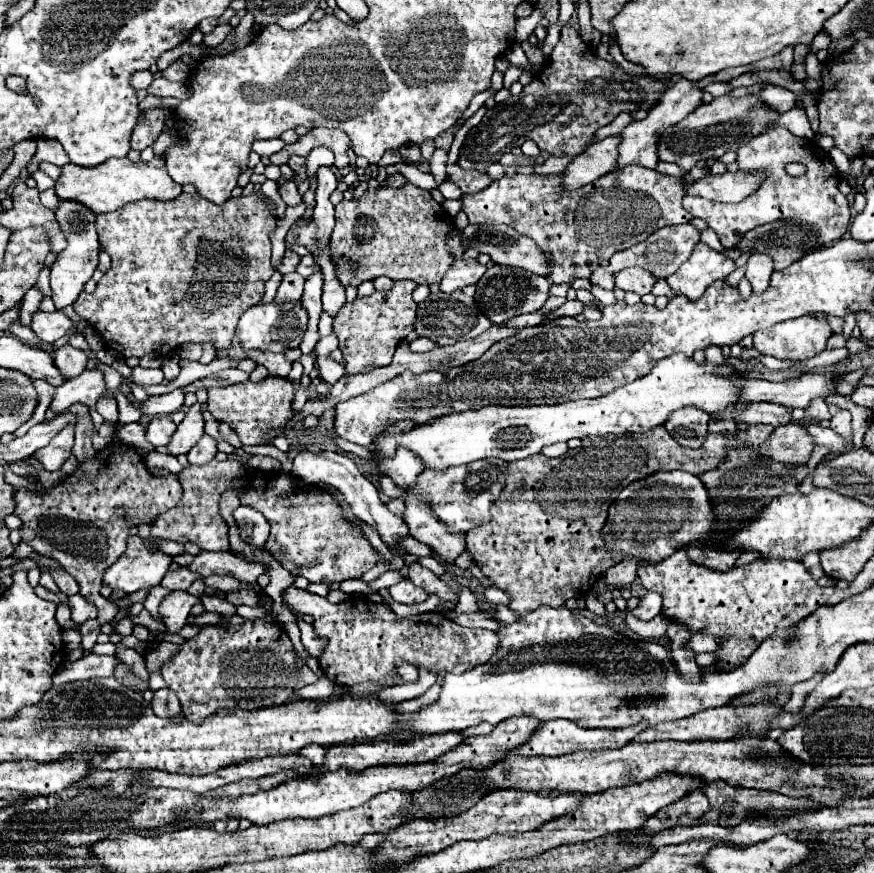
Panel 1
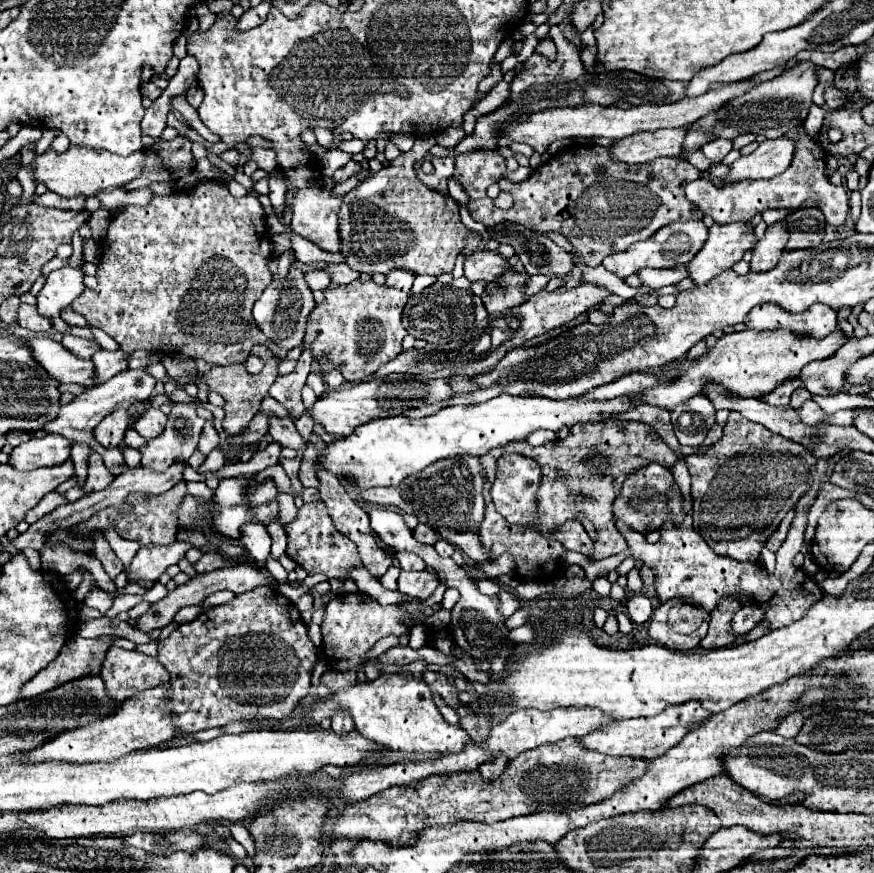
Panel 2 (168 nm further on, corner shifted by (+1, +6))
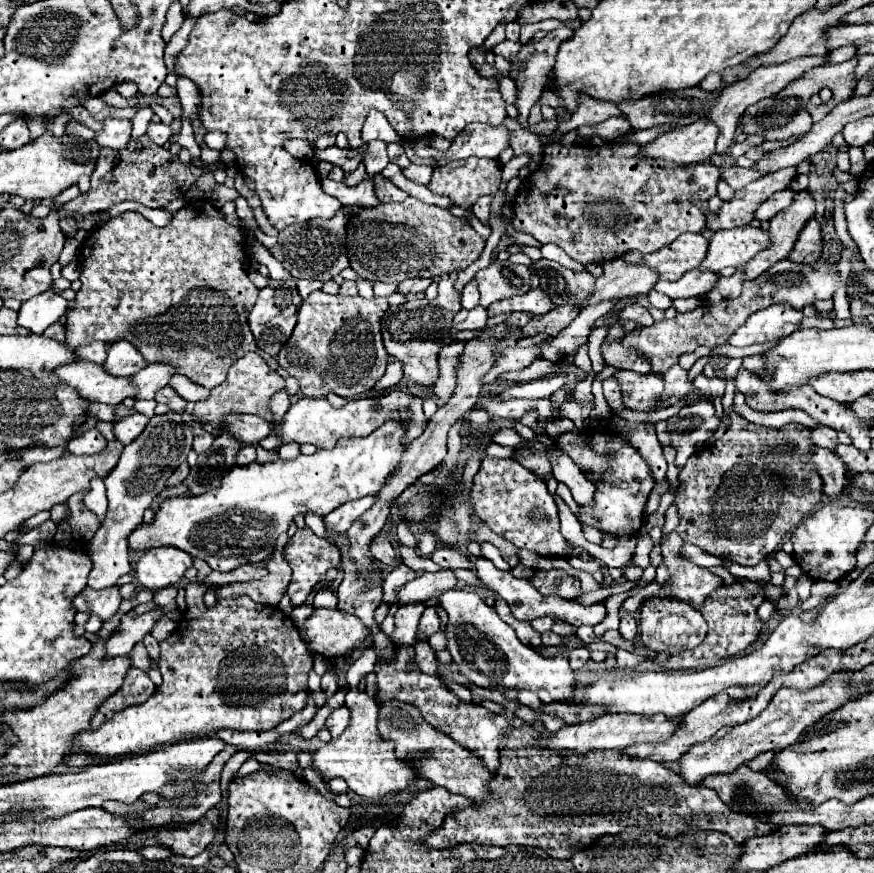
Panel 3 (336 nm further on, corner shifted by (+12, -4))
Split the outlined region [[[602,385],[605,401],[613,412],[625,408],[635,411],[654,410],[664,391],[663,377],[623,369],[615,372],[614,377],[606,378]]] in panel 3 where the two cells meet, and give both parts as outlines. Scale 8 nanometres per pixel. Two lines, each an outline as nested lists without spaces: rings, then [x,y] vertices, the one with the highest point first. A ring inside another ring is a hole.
[[[619,369],[615,378],[620,383],[623,405],[630,410],[650,411],[658,404],[658,398],[664,391],[664,380],[659,375],[637,374],[630,370]]]
[[[610,377],[603,381],[603,394],[606,403],[611,407],[613,412],[623,411],[626,407],[623,405],[622,401],[622,390],[620,390],[620,383],[618,383],[617,378]]]

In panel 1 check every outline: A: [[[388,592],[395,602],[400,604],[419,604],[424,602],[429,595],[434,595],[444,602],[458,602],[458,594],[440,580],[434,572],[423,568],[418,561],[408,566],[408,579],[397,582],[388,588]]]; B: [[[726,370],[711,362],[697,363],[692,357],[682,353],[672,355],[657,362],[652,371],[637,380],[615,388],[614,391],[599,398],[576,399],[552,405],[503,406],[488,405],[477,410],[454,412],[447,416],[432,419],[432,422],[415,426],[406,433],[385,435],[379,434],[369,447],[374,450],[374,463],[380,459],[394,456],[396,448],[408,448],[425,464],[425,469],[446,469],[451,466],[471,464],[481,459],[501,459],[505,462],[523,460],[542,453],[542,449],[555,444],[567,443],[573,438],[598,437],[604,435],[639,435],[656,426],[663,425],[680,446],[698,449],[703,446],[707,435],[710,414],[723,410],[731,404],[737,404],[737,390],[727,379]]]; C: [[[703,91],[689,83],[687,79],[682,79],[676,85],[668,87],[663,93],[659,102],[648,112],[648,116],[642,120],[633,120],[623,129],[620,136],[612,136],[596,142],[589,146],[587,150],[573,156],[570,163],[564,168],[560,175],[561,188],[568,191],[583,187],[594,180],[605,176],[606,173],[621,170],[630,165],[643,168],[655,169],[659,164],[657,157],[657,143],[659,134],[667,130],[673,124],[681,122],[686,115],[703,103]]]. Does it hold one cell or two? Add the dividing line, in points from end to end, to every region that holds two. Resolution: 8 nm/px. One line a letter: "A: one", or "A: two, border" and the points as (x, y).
A: two, border (408, 579), (421, 587), (428, 595)
B: two, border (708, 415), (697, 407), (682, 407), (675, 409), (663, 425)
C: two, border (619, 136), (615, 164), (609, 171)

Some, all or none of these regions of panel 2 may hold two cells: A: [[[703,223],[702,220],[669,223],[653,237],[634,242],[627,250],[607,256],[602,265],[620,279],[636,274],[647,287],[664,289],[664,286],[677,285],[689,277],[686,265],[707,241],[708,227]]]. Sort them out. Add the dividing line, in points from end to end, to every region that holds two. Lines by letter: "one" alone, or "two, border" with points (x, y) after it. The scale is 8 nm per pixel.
A: two, border (685, 265), (681, 264), (666, 268), (643, 267), (636, 273)

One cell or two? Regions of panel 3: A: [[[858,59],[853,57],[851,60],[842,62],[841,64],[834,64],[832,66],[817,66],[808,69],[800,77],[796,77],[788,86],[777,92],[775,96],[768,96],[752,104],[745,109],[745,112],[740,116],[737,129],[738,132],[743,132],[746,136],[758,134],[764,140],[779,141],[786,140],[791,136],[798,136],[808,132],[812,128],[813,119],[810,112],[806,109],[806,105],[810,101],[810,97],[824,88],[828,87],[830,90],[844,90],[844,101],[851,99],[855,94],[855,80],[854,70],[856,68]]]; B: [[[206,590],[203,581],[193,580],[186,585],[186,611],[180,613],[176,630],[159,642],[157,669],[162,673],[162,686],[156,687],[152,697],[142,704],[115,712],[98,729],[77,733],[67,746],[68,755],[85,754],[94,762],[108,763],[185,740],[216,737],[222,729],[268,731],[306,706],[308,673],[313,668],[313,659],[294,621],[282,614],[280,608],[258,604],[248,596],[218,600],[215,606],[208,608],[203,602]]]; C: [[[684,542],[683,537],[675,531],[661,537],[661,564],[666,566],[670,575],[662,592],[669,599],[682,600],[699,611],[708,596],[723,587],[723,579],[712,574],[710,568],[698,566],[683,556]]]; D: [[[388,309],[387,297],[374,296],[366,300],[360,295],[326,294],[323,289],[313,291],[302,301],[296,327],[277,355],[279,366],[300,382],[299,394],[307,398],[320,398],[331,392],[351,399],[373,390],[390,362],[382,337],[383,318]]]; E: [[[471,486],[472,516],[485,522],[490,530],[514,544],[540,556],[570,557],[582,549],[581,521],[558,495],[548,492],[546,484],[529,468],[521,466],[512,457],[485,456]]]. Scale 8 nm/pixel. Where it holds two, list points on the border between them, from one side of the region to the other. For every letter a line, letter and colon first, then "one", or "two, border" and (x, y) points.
A: one
B: one
C: one
D: one
E: two, border (555, 497), (560, 533), (575, 550)

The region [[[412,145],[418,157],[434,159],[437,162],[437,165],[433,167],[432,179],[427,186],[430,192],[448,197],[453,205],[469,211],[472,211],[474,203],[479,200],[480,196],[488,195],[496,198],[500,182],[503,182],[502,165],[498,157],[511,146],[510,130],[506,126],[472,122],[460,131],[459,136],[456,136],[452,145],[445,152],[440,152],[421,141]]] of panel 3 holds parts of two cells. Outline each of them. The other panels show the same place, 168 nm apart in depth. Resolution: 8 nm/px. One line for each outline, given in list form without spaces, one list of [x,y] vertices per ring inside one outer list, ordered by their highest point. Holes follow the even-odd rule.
[[[482,122],[468,124],[445,152],[421,141],[413,143],[413,151],[418,157],[434,159],[436,166],[449,165],[455,161],[476,157],[497,159],[510,145],[510,130],[504,125],[491,126]]]
[[[466,158],[462,161],[455,161],[449,165],[433,167],[432,179],[428,184],[428,190],[439,196],[448,197],[453,205],[464,210],[472,211],[474,203],[480,196],[490,196],[496,198],[498,187],[502,181],[502,168],[497,159]]]

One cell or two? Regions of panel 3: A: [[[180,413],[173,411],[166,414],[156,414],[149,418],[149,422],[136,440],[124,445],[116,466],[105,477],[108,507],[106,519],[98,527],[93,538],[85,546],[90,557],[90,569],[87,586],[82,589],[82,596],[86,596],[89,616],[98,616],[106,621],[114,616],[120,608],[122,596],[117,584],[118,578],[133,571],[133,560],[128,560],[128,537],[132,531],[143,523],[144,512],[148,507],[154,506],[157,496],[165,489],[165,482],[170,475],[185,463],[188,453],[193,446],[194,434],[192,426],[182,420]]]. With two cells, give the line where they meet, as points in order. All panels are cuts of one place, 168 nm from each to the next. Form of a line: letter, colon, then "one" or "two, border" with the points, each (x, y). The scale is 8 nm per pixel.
A: two, border (114, 585), (101, 590), (87, 586)

